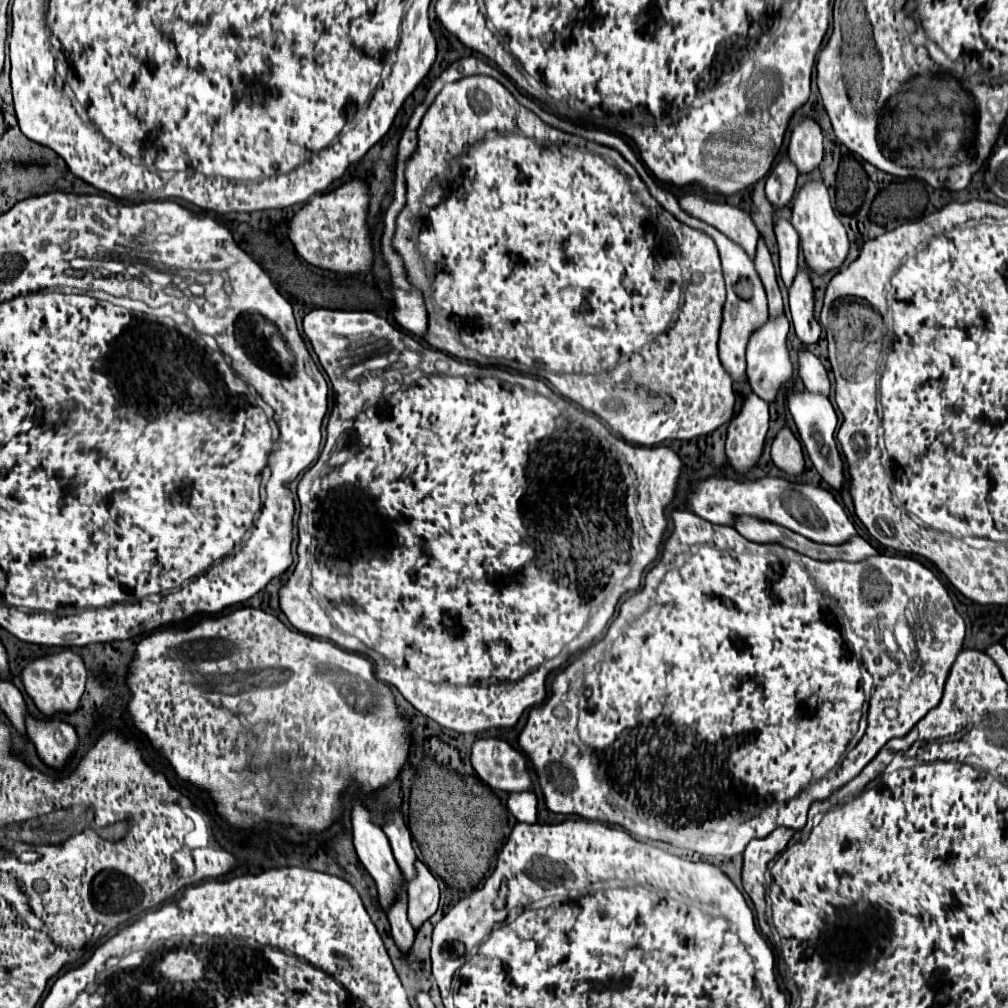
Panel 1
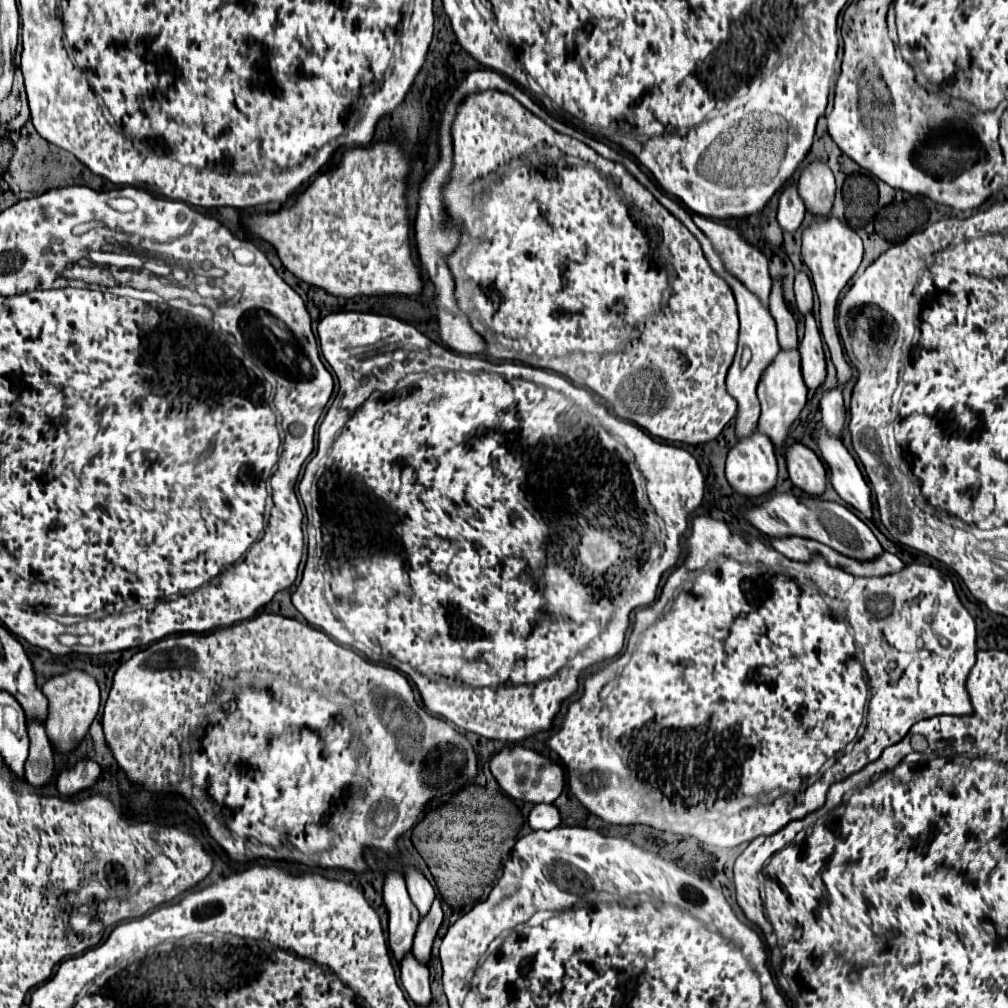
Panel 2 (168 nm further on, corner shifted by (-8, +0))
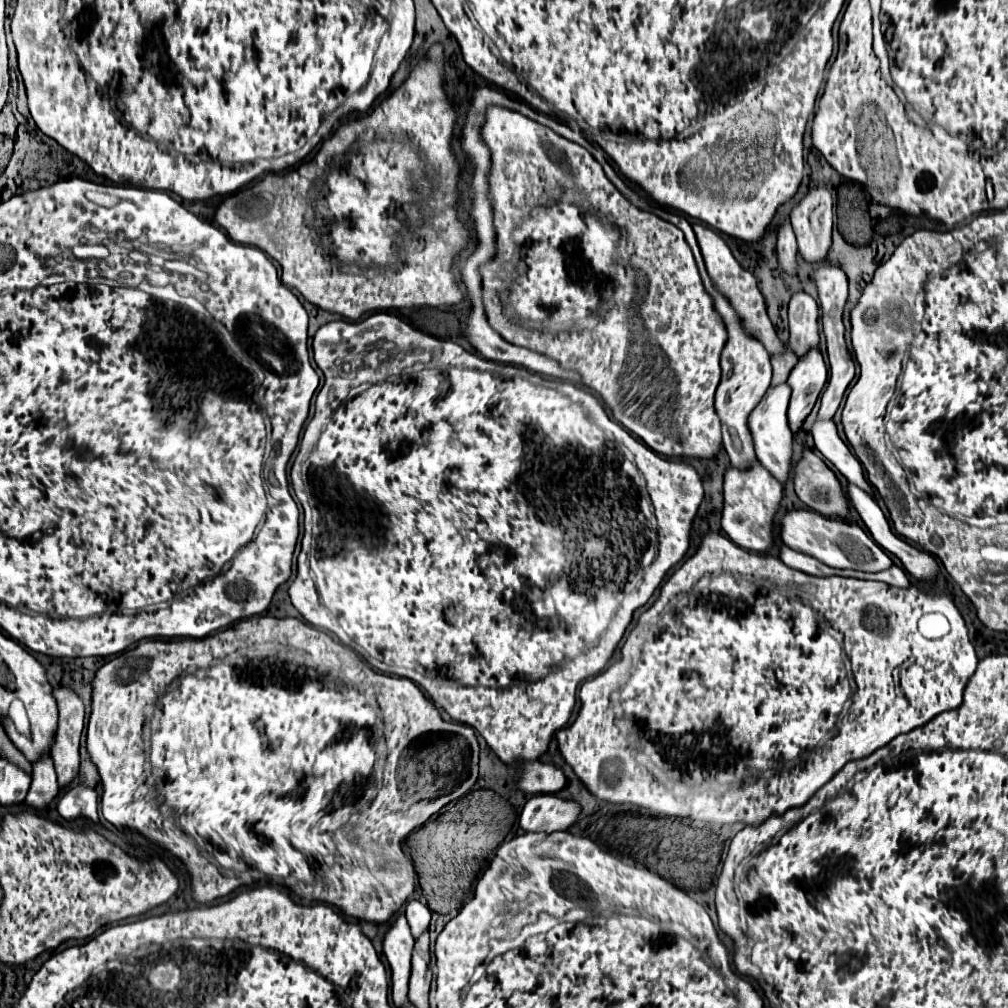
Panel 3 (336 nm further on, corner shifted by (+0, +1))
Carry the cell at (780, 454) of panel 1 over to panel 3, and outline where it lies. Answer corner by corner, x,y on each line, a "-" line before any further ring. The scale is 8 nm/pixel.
810,449
794,467
796,495
812,509
826,517
846,519
850,513
850,501
842,489
834,471

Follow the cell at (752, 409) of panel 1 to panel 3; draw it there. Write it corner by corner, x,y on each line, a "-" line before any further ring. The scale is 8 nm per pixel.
758,461
752,465
752,469
746,471
728,467
724,475
722,529
742,549
764,553
774,545
774,517
780,509
780,501
782,485
770,473
766,473
766,469

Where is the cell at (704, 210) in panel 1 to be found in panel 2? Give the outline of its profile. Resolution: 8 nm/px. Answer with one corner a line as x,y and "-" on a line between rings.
692,214
694,218
694,224
706,232
706,236
712,240
716,252
720,254
720,258
724,260
724,266
728,272
732,272
738,280
742,280
754,294
758,294
758,298
768,304
768,294
770,294
770,286
772,286
772,278
768,274
768,258
764,256
764,252
750,244
736,228
724,224
724,222
718,222
718,220
712,220
712,218
706,218
706,216
698,216
698,214

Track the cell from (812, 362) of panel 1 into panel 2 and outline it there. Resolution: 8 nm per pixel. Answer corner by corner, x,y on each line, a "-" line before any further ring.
830,388
824,390
822,400
820,400
820,410
822,410
822,424
840,438
842,428
844,428
844,420
846,420
846,408
842,402
842,390
838,388

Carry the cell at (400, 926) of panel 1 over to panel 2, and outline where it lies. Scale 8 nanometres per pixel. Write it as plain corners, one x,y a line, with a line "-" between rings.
406,952
400,962
400,980
406,994
420,1006
430,1004
430,982
428,982
428,966
418,962
412,952

